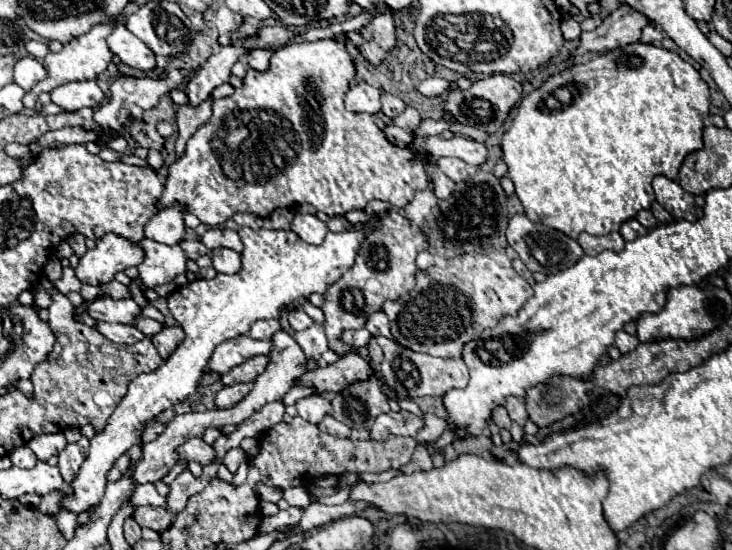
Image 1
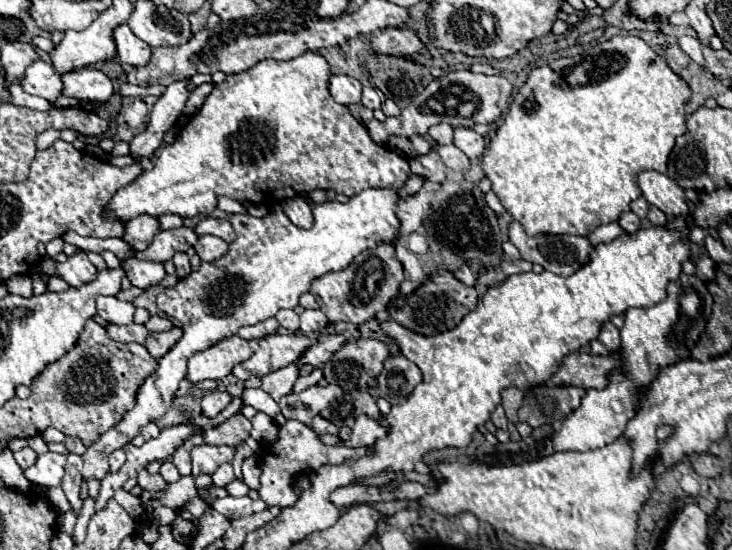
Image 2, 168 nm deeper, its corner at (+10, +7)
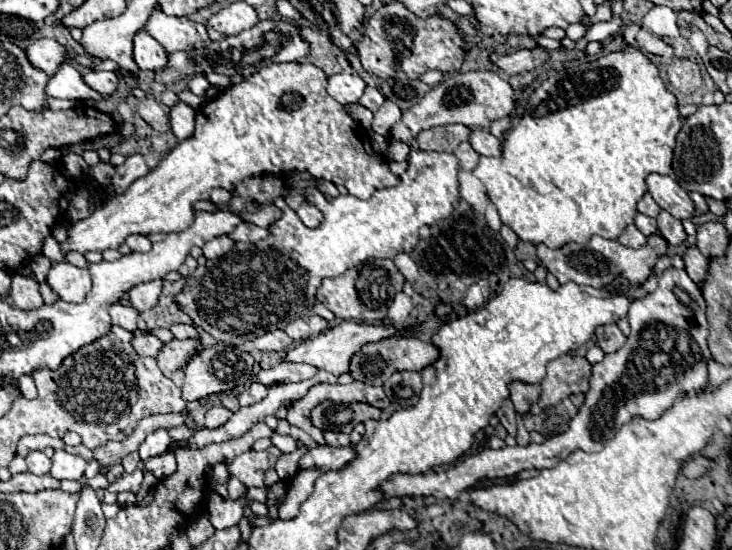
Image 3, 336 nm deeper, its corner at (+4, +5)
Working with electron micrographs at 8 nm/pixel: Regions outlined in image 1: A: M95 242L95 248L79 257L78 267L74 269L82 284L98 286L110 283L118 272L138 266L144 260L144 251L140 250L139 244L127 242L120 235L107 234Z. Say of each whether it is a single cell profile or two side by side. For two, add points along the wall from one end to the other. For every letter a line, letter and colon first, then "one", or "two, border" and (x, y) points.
A: one

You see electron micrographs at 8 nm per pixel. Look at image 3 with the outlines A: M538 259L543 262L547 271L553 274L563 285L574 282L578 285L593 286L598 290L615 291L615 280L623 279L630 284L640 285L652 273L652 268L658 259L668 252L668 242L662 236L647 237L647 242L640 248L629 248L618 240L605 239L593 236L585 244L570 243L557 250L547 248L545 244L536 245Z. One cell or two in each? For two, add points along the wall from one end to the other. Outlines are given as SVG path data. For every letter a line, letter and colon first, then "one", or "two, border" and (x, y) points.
A: one

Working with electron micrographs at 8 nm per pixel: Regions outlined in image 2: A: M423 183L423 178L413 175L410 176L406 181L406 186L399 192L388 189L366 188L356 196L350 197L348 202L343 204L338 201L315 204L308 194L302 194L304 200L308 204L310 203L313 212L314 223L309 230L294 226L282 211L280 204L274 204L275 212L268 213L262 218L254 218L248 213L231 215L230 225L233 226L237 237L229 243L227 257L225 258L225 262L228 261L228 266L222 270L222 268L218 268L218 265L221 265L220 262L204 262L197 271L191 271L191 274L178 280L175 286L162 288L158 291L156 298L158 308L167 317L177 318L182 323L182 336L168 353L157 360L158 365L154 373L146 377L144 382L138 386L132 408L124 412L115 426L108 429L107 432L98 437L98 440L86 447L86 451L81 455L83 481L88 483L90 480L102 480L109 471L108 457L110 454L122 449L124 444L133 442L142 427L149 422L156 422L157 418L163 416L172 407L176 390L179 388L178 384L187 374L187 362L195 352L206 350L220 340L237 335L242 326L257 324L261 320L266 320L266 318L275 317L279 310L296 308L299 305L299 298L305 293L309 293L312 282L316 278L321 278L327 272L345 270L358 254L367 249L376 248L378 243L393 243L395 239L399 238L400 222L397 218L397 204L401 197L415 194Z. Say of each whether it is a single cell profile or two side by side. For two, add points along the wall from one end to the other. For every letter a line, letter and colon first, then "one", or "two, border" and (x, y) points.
A: one

